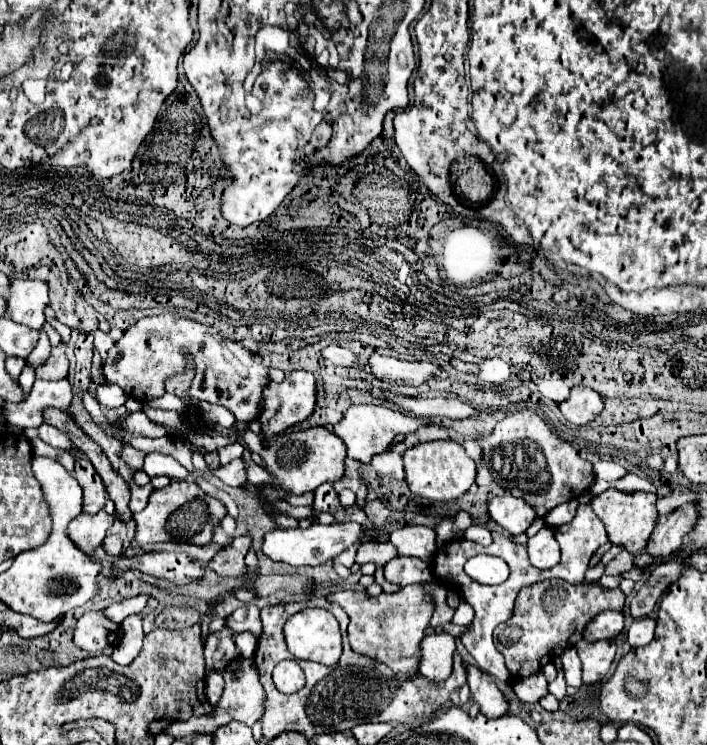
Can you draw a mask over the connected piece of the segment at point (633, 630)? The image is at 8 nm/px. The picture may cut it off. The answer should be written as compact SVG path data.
M637 618L633 620L629 632L627 632L627 642L637 648L637 646L645 646L653 640L655 636L655 620L653 618Z

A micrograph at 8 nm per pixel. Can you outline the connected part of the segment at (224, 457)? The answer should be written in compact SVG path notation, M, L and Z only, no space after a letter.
M239 442L227 445L218 450L220 465L224 466L231 462L231 460L241 458L244 452L244 445Z

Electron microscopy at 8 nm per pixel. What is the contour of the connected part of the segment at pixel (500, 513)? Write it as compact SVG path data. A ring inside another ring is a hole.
M513 494L493 496L489 500L487 510L489 510L489 516L513 536L523 534L531 526L531 522L537 518L535 508L527 504L523 498L515 498Z

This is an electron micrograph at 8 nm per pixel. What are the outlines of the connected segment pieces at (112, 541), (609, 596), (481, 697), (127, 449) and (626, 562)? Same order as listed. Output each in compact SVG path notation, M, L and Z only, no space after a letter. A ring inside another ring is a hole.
M115 534L107 536L107 538L103 540L103 550L105 550L105 554L111 556L111 558L119 556L119 554L121 554L121 538L115 536Z
M561 578L535 582L535 586L525 586L517 600L513 616L495 628L495 646L505 656L507 668L511 672L511 682L515 678L527 678L535 670L551 662L559 652L575 646L583 636L583 630L591 618L601 610L621 610L625 604L625 594L615 588L603 588L601 584L569 584Z
M467 666L467 684L473 694L473 702L477 702L479 710L487 718L497 718L507 712L507 700L499 692L495 680L489 674L483 674L477 666Z
M125 442L123 450L119 452L119 458L121 458L121 462L125 462L133 472L137 472L137 470L141 470L141 468L143 468L145 452L141 452L141 450L133 448L129 442Z
M623 550L619 556L615 556L615 558L607 564L605 572L607 572L607 574L623 574L623 572L631 570L633 562L635 562L635 556L633 556L633 554L627 554L627 550Z

